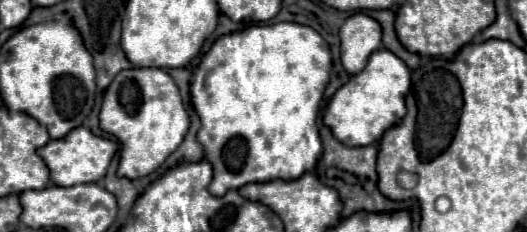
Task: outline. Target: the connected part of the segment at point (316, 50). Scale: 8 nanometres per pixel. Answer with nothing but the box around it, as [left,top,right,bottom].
[190,22,332,196]

